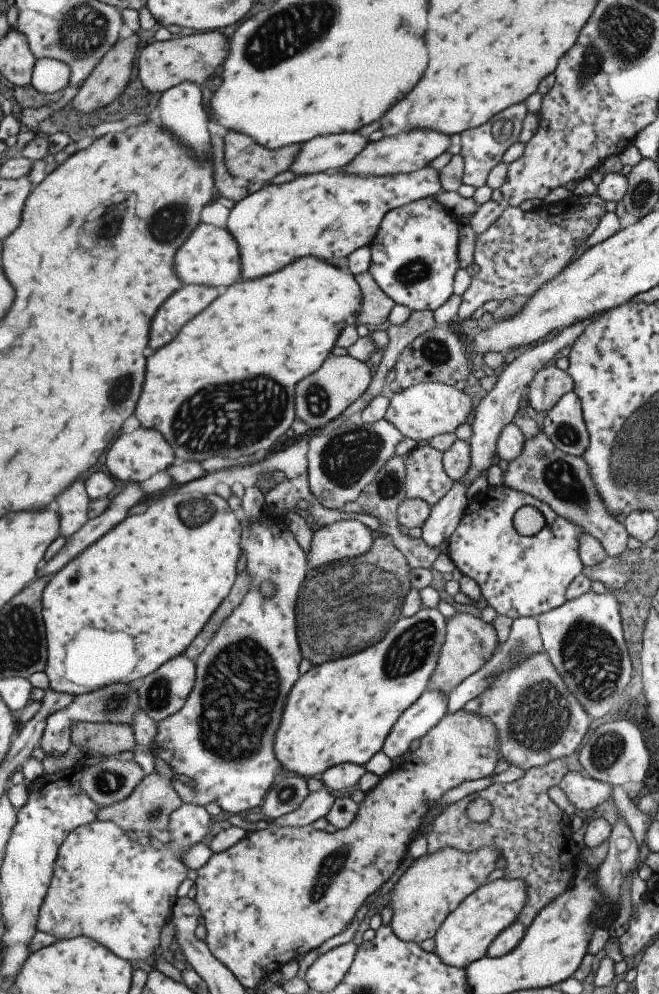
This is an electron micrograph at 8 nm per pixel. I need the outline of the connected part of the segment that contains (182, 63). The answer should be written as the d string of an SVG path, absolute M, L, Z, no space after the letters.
M187 31L165 42L155 41L141 48L135 70L139 81L149 92L165 92L184 81L195 82L197 85L205 82L205 78L211 76L211 72L223 62L225 56L227 50L223 46L223 36L218 31L201 34Z

